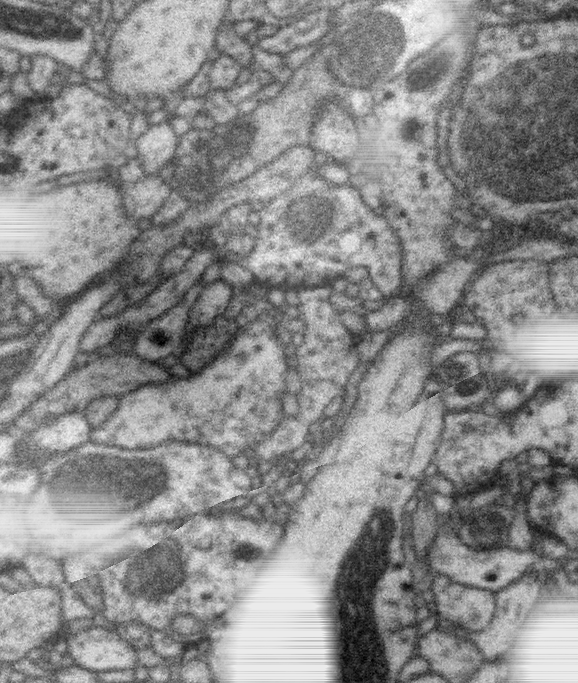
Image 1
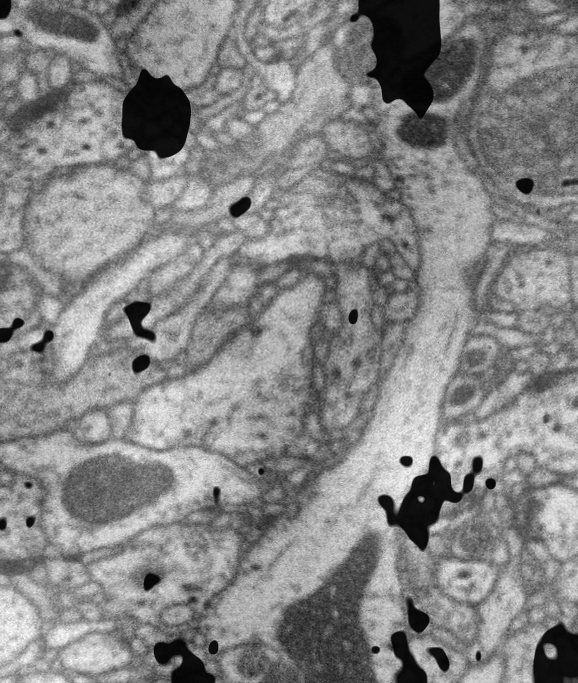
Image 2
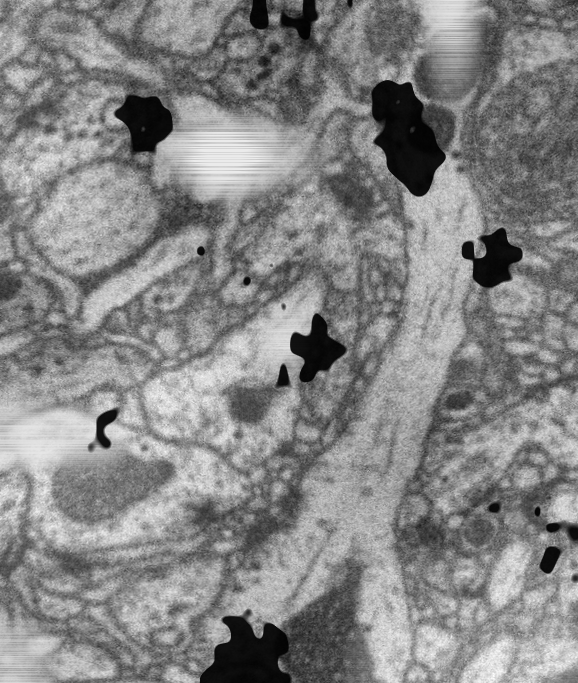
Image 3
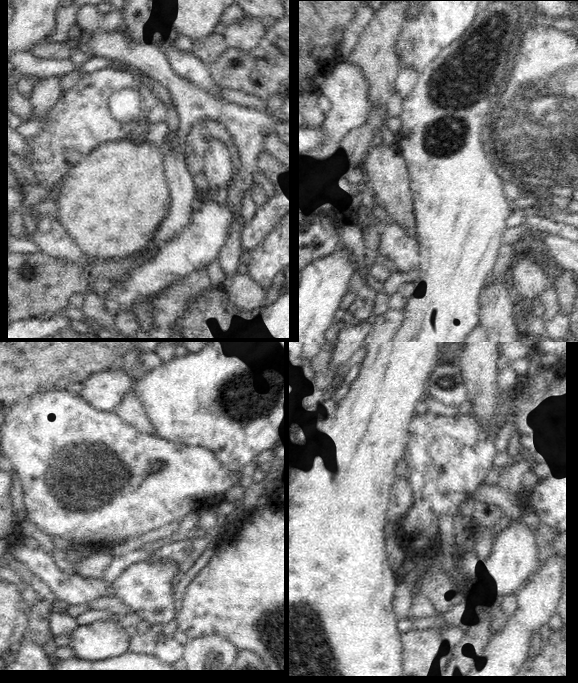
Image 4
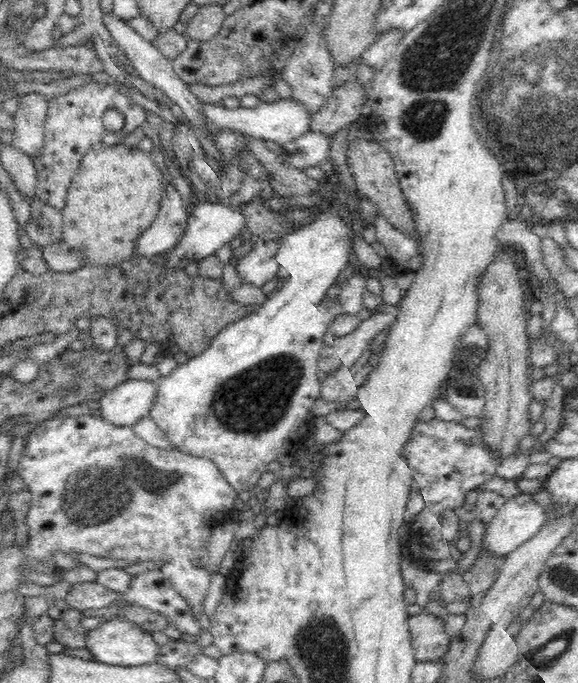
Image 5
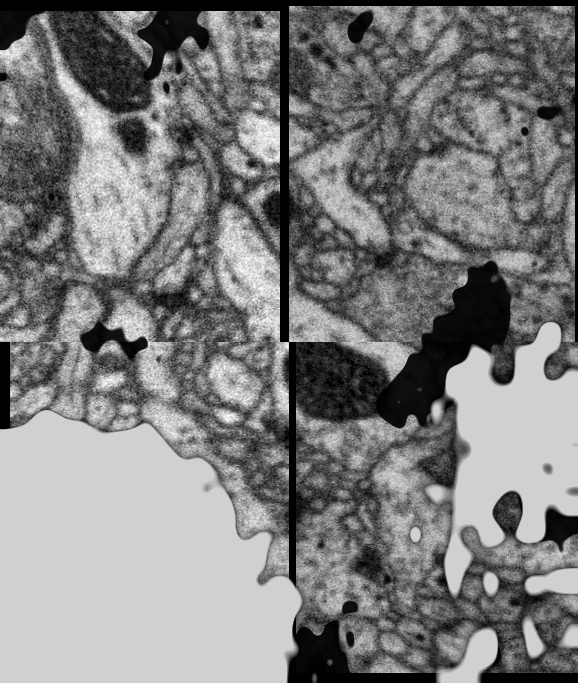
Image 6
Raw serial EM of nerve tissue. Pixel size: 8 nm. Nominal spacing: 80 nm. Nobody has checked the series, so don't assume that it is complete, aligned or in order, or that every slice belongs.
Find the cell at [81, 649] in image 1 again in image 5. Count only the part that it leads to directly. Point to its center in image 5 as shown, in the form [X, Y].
[118, 642]

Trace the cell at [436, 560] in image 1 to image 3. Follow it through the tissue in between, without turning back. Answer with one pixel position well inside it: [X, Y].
[468, 578]

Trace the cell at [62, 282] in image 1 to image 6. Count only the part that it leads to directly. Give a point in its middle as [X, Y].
[459, 192]

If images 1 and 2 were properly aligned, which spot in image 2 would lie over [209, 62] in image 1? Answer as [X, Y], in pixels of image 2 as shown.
[216, 75]

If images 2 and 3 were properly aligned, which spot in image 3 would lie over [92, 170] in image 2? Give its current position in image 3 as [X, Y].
[91, 177]

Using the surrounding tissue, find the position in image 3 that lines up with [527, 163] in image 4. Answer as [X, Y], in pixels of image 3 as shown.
[509, 174]

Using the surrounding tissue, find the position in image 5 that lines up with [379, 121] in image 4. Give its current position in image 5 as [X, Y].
[345, 106]

